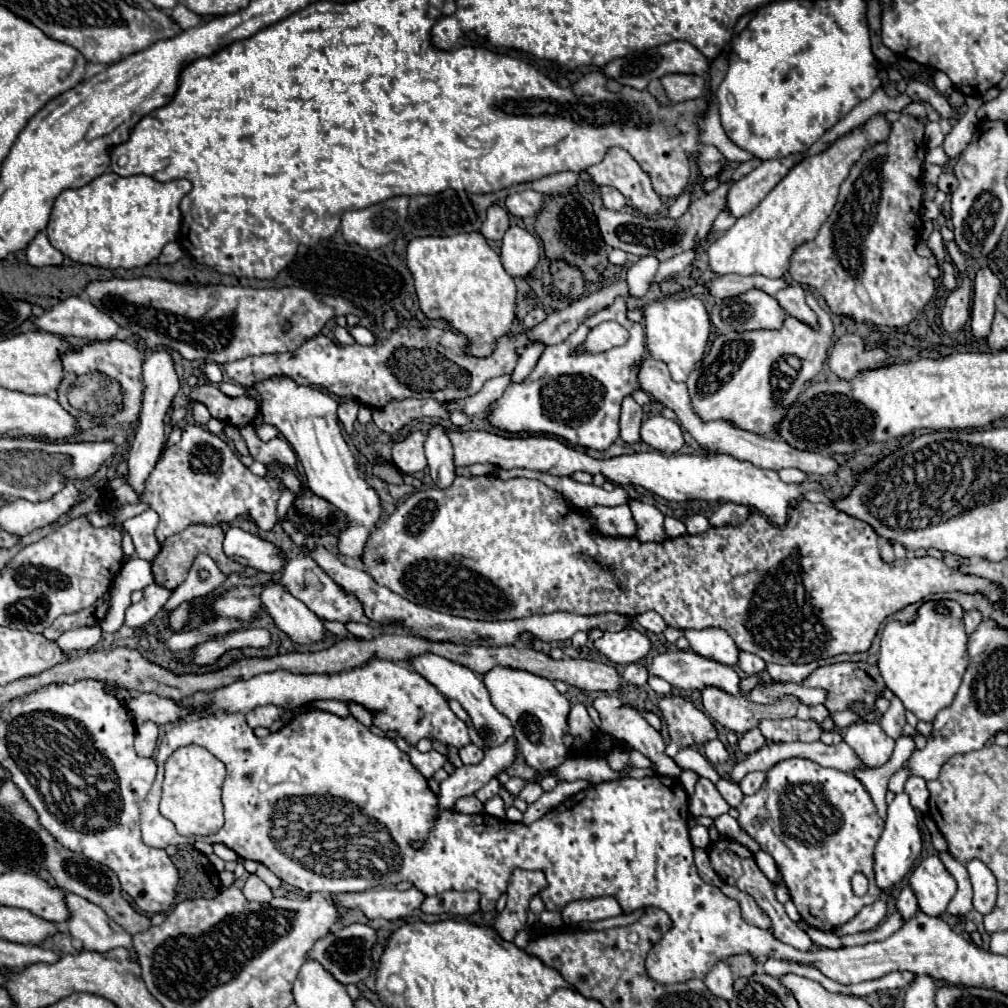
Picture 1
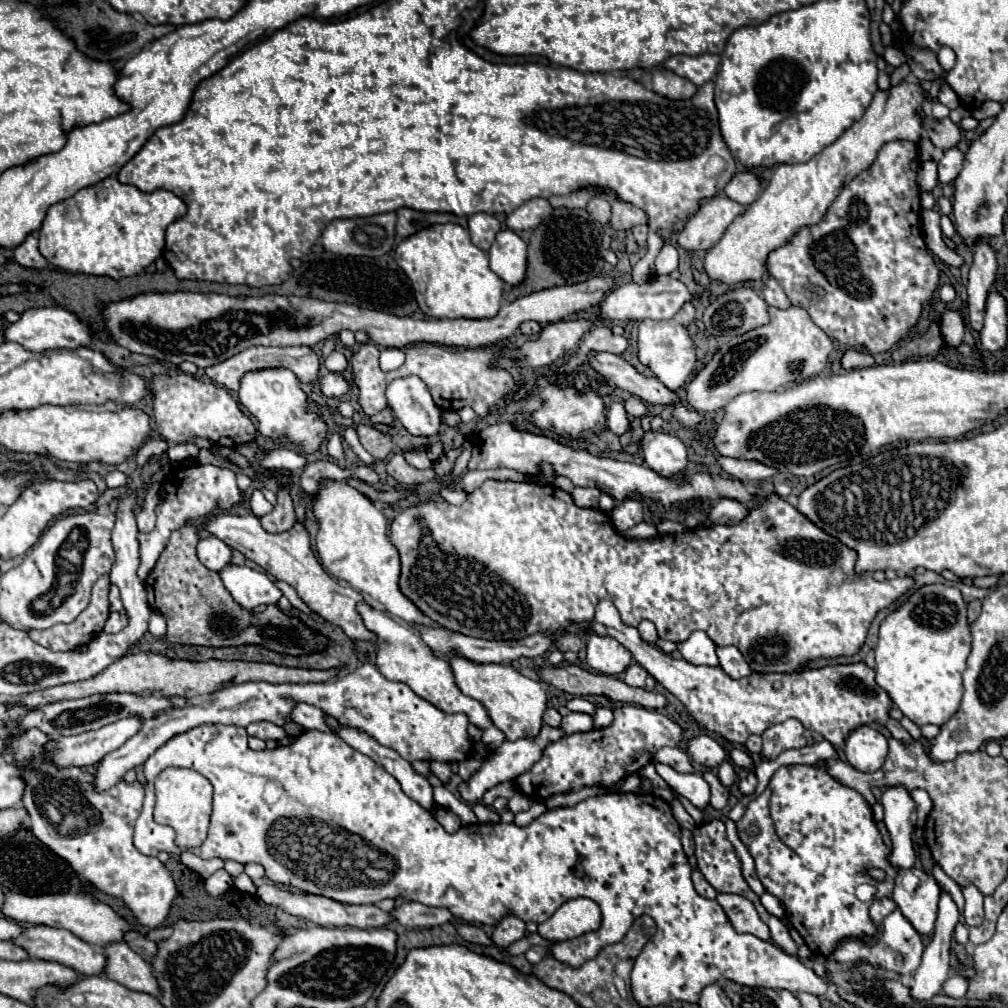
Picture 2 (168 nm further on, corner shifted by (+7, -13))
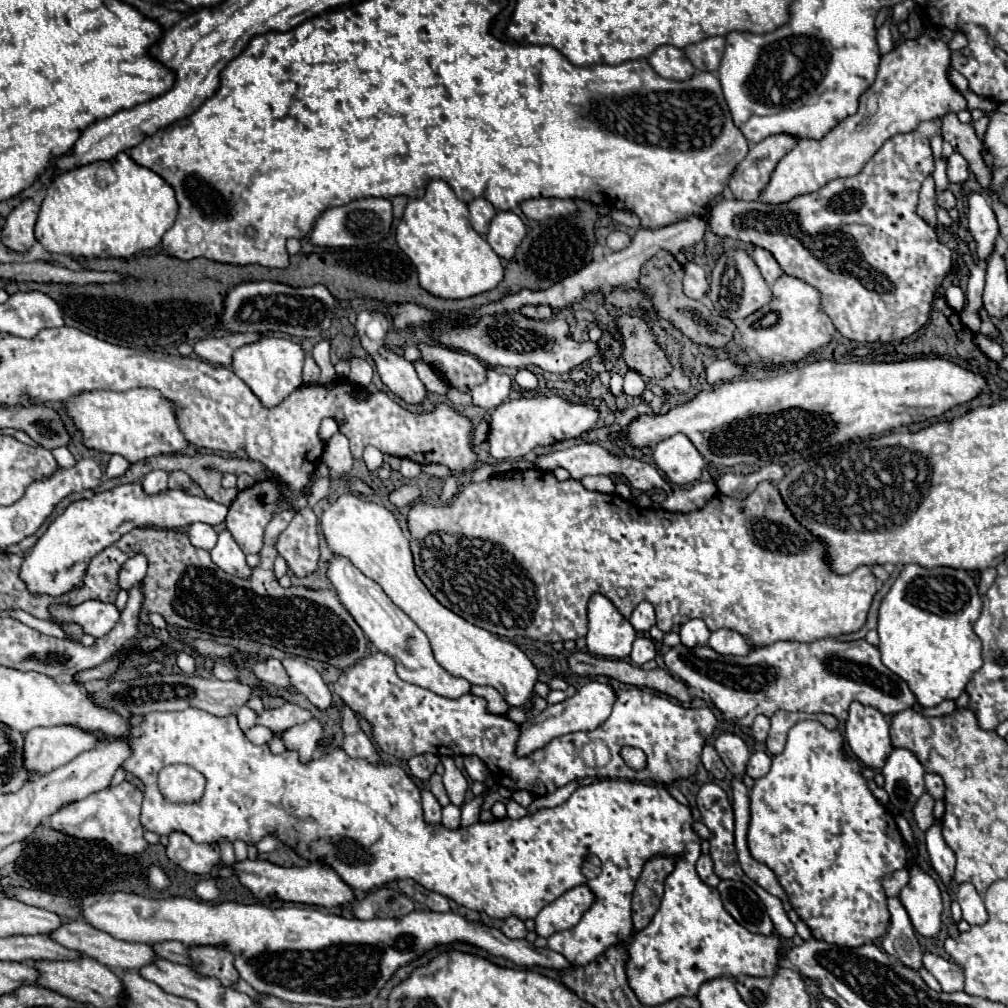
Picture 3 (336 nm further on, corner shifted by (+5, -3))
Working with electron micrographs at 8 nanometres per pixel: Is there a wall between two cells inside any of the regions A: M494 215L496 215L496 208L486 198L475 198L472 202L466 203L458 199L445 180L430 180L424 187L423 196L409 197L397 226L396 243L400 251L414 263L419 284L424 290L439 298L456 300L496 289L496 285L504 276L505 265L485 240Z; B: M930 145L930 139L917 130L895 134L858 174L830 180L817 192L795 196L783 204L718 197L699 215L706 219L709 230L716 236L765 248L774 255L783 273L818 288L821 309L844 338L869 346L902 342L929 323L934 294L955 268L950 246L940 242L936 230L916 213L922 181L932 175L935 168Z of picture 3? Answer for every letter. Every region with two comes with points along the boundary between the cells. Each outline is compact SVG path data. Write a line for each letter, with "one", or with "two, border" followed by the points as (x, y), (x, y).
A: two, border (468, 203), (469, 222), (484, 237)
B: one

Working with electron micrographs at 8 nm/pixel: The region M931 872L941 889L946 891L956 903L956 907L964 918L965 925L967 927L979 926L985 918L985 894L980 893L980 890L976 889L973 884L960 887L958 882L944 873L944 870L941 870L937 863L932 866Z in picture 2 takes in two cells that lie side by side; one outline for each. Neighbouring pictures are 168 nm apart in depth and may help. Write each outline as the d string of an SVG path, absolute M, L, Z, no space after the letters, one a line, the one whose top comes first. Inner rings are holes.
M935 863L932 866L932 876L936 879L936 882L940 885L943 891L951 896L952 900L956 903L956 907L960 913L964 912L965 900L963 895L963 889L958 885L954 879L950 878L948 874L944 873L944 870L940 869L940 865Z
M967 884L962 887L965 900L964 912L961 915L964 918L967 927L979 926L985 918L984 898L985 894L980 893L973 884Z

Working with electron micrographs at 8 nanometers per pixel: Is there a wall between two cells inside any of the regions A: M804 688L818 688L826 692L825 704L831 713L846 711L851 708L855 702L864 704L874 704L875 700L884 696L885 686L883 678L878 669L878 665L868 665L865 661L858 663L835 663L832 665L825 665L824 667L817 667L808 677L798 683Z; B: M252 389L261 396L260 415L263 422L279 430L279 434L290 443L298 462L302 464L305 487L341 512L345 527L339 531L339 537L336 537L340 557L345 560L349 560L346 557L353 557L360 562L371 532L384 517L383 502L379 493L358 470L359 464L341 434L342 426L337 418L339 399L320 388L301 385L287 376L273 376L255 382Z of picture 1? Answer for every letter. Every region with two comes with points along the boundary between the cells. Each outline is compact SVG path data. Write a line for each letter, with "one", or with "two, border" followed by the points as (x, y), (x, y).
A: one
B: one

